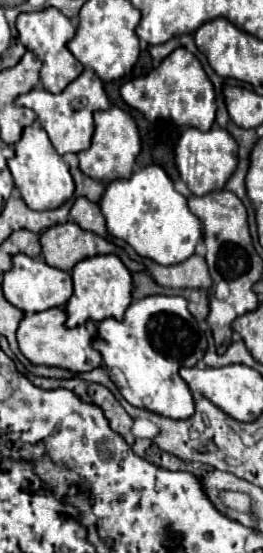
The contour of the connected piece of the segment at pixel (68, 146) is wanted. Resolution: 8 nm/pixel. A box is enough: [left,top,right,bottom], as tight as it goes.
[17,68,109,156]

